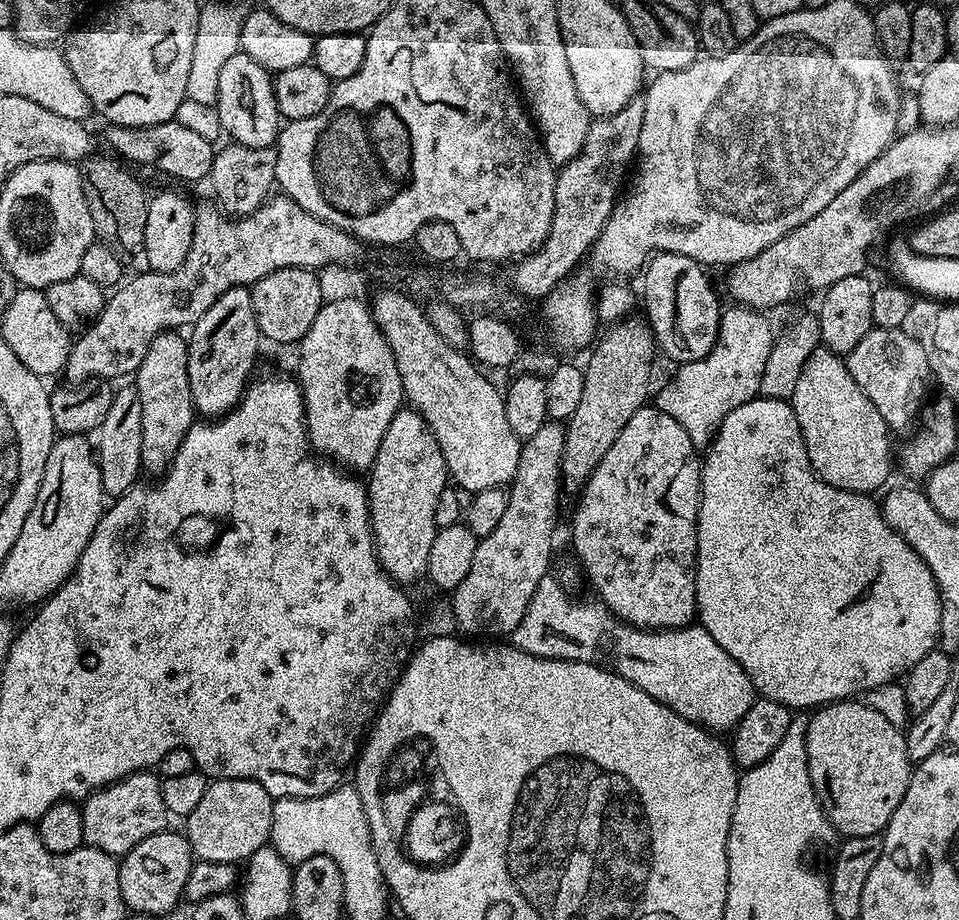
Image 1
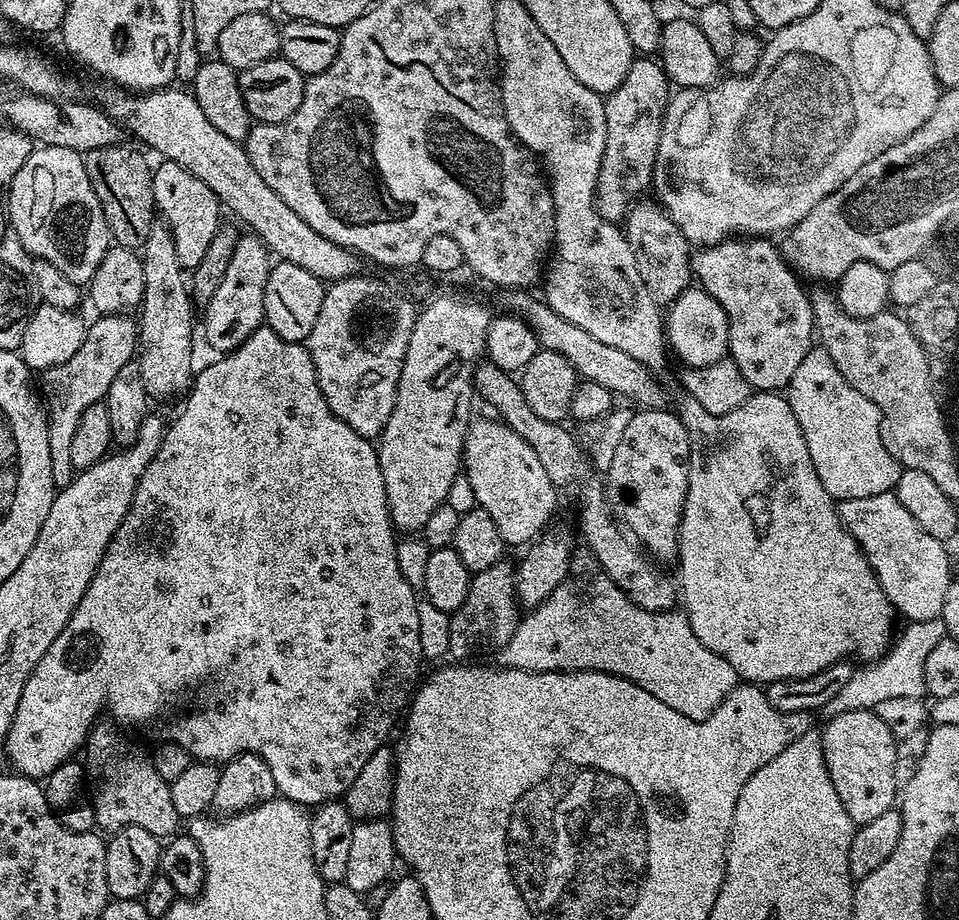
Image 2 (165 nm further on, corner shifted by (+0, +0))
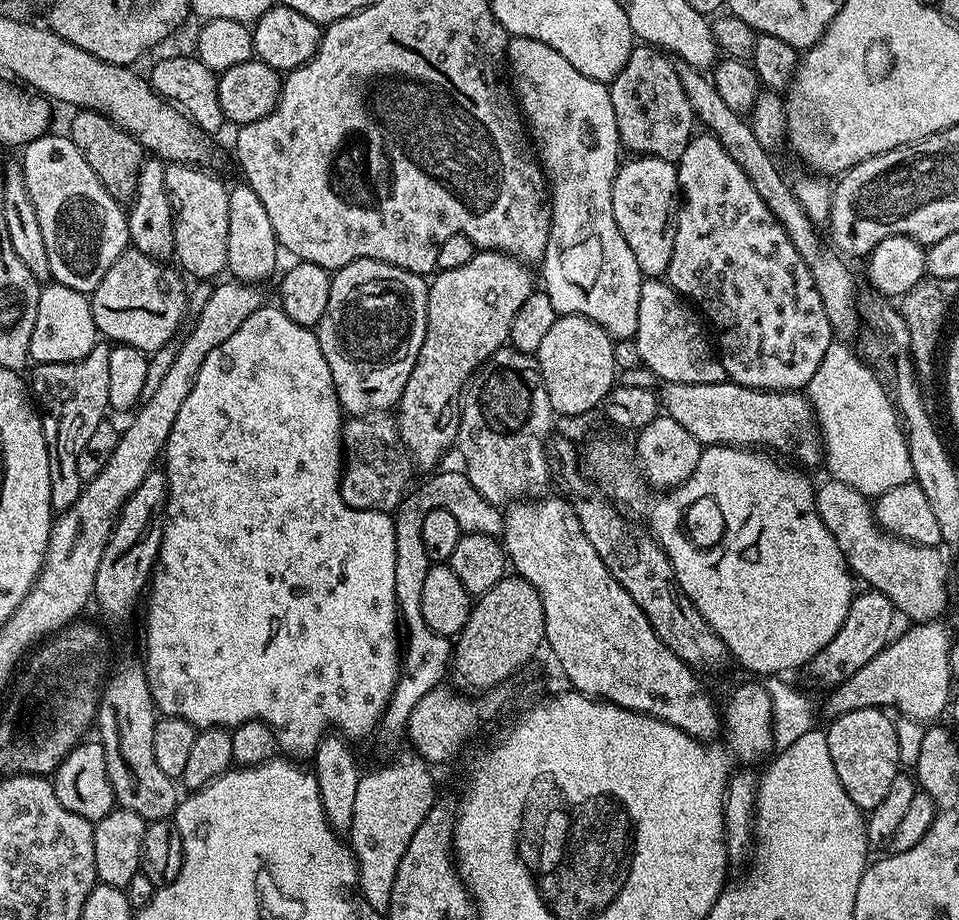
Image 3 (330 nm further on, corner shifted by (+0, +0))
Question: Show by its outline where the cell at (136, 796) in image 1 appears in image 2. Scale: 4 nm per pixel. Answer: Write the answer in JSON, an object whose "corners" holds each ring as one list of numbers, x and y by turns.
{"corners":[[97,723,88,734,86,741,86,753,88,757,83,757,82,763,86,773,86,784,90,789,90,799,92,809,96,815,96,828,111,834,120,831,122,828,138,826,157,838,168,838,181,827,182,817,178,810,174,810,174,801,170,798,170,784,154,770,154,762,151,755,140,744,135,744,128,736,123,736,121,729,115,723]]}

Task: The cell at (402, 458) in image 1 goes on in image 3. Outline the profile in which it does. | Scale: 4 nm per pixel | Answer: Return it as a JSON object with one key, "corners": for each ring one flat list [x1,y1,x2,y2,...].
{"corners":[[480,250,474,258,470,258,470,262,466,262,466,266,445,272,437,271,431,277,428,285,426,338,422,342,418,362,414,362,414,370,410,370,410,378,402,390,398,405,400,441,417,469,435,469,439,465,436,463,440,455,456,444,456,436,460,432,462,393,466,385,485,360,489,360,496,351,509,343,508,335,514,314,522,310,522,302,526,302,534,290,532,272,528,268,531,267,525,261,507,256,505,252]]}

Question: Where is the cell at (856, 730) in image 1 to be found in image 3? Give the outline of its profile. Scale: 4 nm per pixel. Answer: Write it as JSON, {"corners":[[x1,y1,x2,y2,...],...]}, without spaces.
{"corners":[[863,708,850,710,846,714,835,717,830,726,827,725,828,745,830,746,830,762,834,762,834,770,838,770,838,782,842,782,842,790,850,794,850,798,861,810,870,810,886,798,890,790,890,782,901,771,898,756,898,737,895,734,894,720,887,711,879,708]]}

